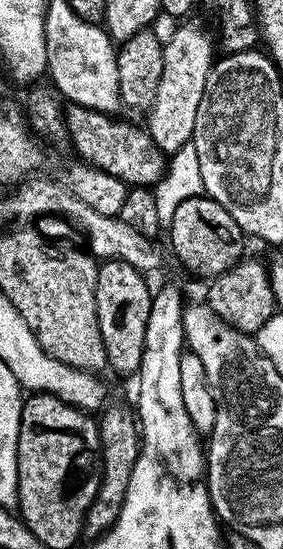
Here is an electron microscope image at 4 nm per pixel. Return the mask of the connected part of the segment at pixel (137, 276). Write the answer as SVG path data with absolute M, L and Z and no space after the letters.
M116 258L106 259L97 270L97 289L95 290L95 306L99 318L99 330L105 347L105 362L111 369L114 368L121 376L140 373L143 362L143 350L147 338L147 318L151 318L153 292L144 280L142 269L131 266L127 262Z

